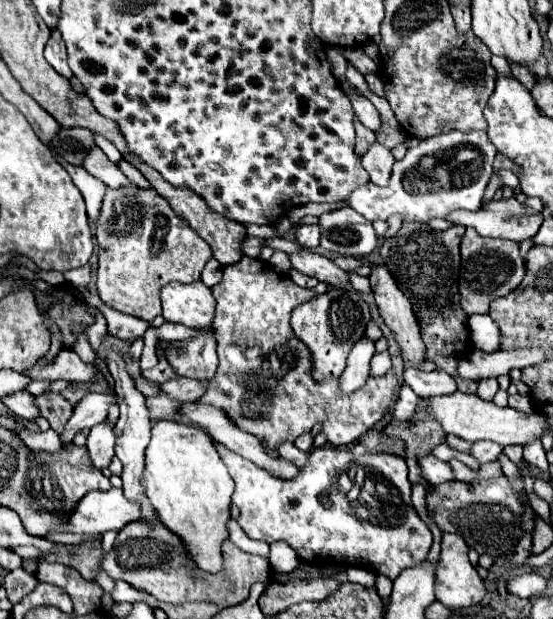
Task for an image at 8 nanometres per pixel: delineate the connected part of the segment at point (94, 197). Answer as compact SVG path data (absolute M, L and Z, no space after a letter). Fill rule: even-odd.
M57 157L57 161L67 169L73 183L79 187L79 191L81 191L85 203L87 203L89 223L95 227L97 225L97 215L101 215L101 205L103 205L103 197L107 193L107 185L103 181L97 181L97 177L87 173L83 167L67 165L67 161L61 161L61 157Z

